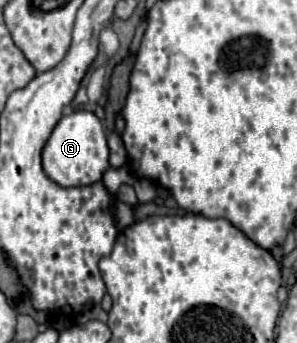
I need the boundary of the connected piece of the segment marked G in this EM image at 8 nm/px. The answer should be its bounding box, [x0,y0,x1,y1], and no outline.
[42,110,110,186]

